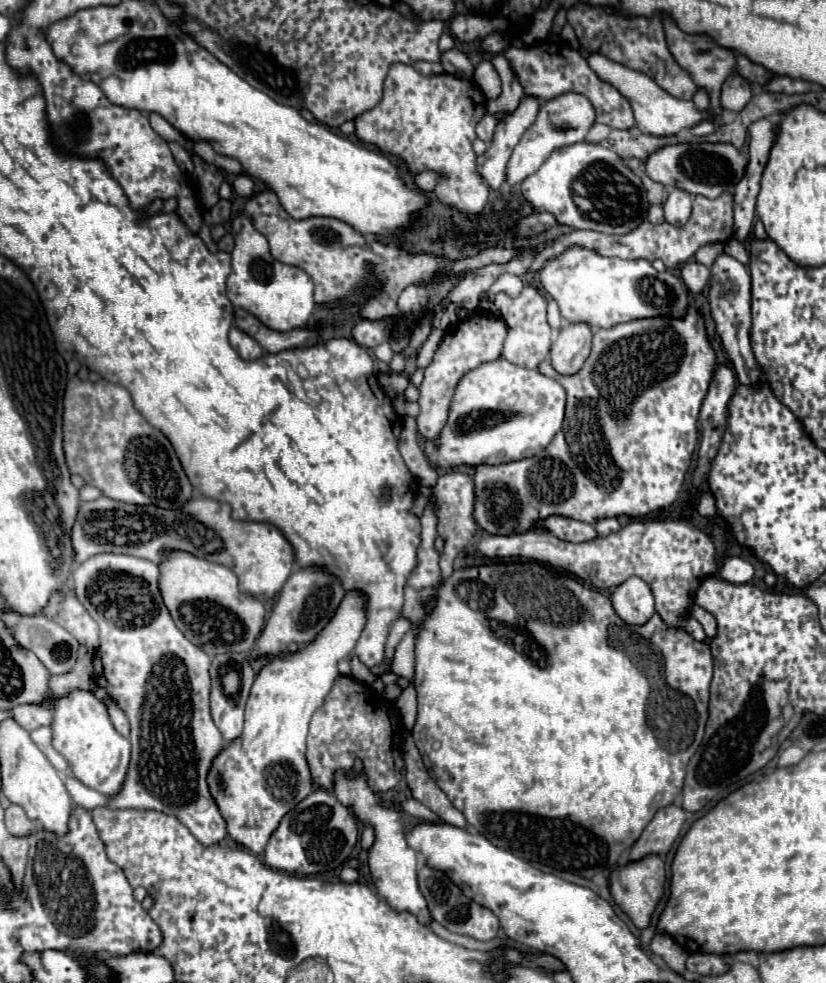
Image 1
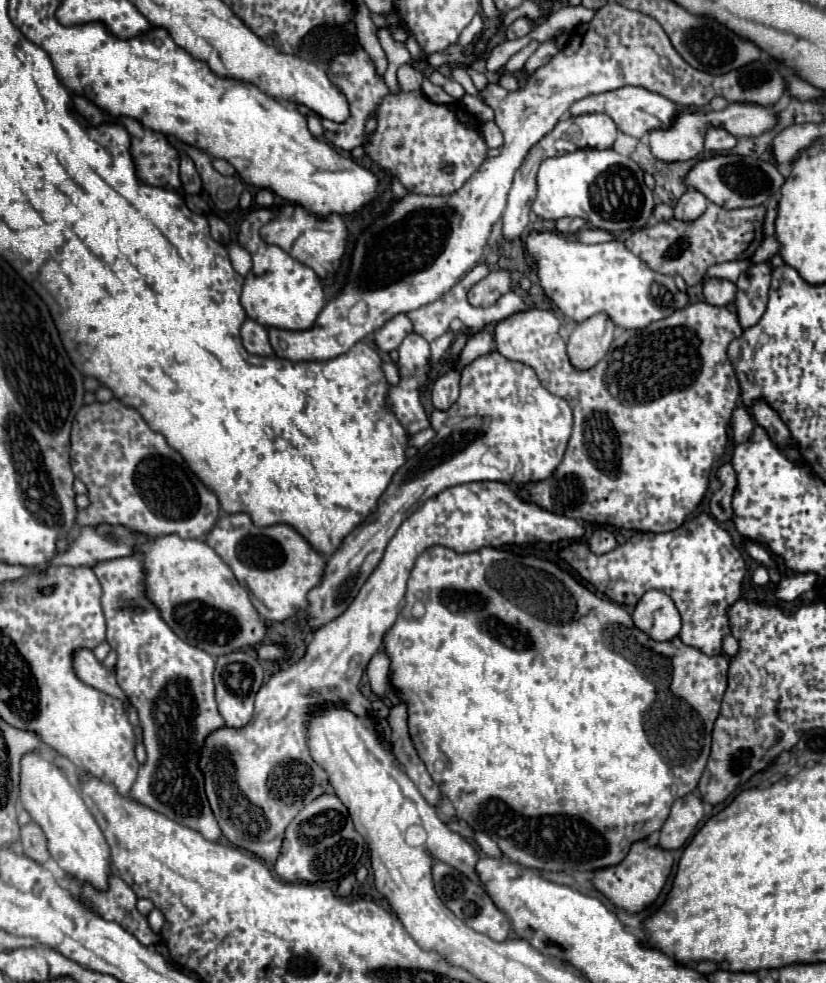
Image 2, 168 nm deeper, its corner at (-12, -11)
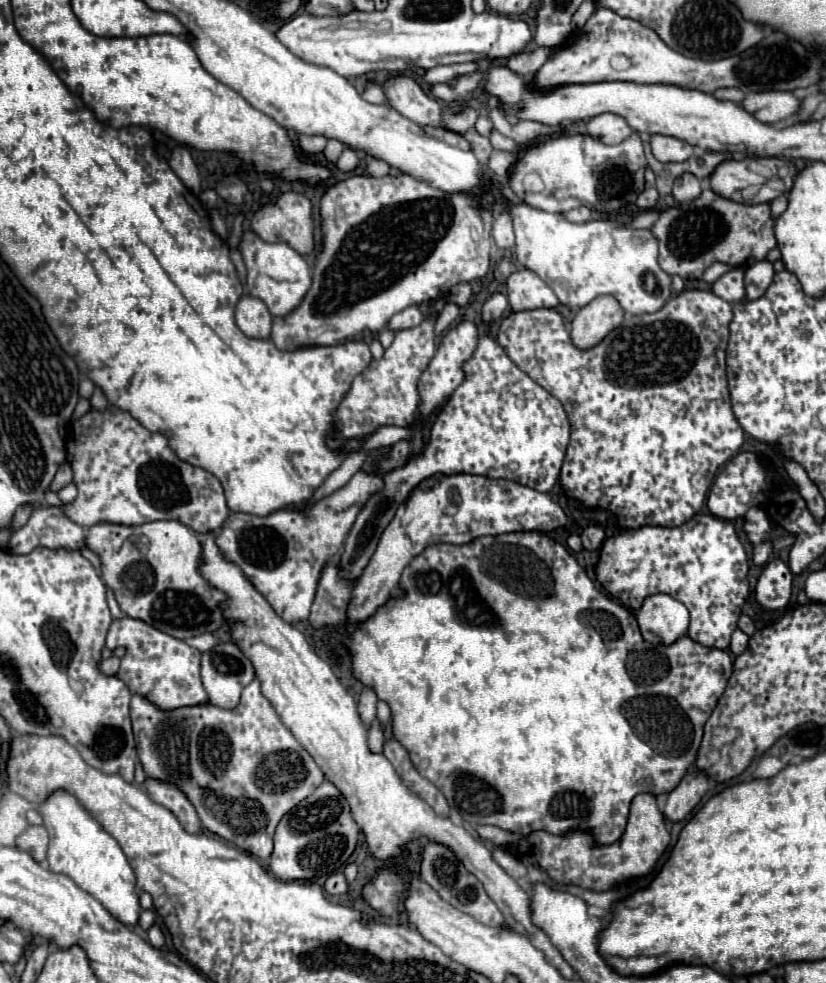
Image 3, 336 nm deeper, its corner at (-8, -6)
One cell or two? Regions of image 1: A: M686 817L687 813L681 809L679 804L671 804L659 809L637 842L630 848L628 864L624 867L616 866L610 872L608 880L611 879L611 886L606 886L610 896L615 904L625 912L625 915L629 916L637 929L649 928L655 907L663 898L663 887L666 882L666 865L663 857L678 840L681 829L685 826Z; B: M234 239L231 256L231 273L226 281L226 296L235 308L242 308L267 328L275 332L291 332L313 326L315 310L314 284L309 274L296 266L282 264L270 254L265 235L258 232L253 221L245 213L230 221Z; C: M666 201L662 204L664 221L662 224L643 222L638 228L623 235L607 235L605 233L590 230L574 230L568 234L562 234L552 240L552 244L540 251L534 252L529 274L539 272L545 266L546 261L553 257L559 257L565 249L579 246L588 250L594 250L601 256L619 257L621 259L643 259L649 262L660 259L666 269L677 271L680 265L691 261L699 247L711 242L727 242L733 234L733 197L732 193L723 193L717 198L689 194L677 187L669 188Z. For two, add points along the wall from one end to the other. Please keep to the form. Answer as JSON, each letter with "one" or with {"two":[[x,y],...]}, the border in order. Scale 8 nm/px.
{"A":{"two":[[662,858],[653,853],[628,863]]},"B":"one","C":{"two":[[693,196],[690,215],[681,226],[676,227],[663,221]]}}

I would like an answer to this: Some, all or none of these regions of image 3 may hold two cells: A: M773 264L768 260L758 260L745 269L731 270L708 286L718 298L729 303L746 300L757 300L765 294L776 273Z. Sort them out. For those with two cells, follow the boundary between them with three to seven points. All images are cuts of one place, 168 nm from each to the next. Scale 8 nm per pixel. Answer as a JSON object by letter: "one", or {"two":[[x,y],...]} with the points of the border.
{"A":{"two":[[744,269],[743,289],[745,298]]}}

